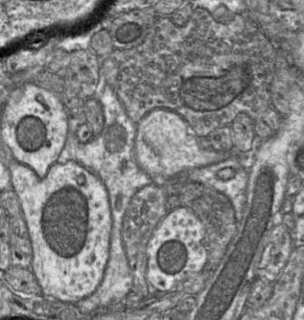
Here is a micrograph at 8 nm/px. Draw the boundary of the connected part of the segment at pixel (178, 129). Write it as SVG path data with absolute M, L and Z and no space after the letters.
M160 108L147 113L137 124L134 149L138 166L154 181L168 180L186 170L208 166L230 157L230 153L214 150L208 139L196 137L180 115Z

